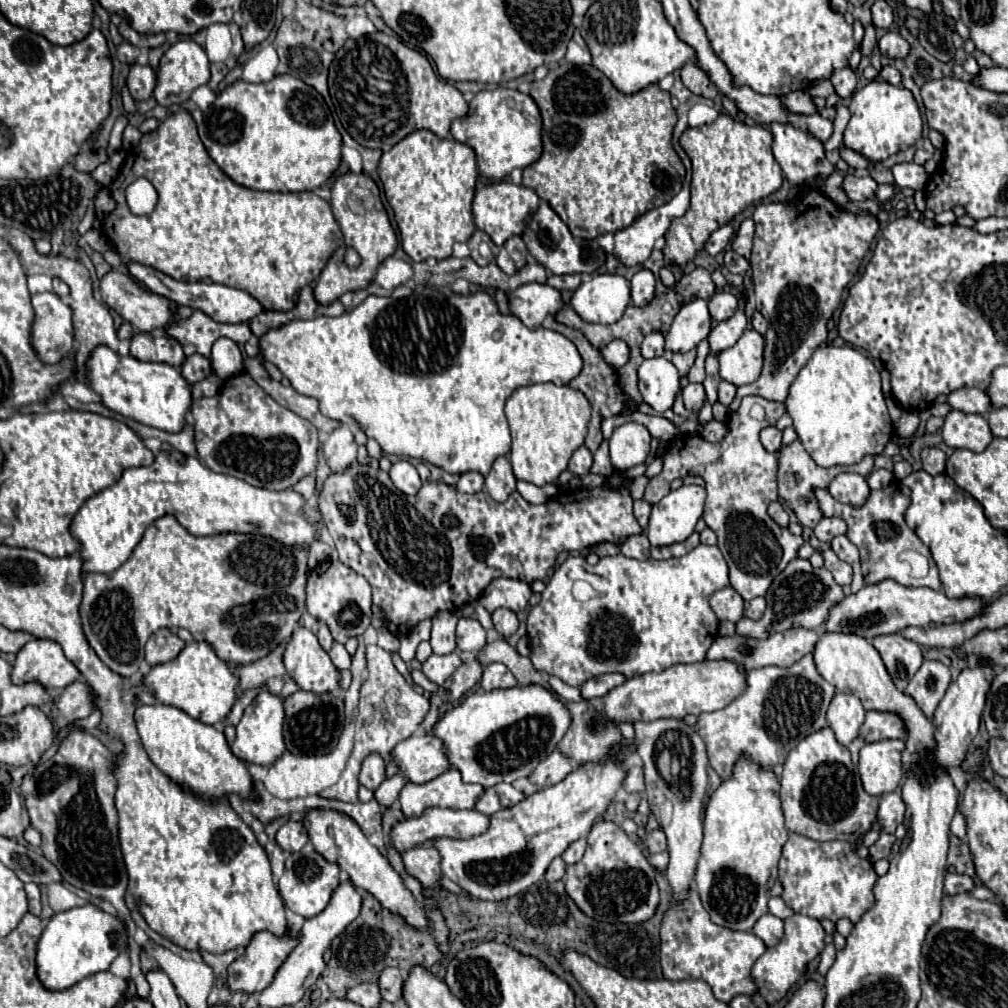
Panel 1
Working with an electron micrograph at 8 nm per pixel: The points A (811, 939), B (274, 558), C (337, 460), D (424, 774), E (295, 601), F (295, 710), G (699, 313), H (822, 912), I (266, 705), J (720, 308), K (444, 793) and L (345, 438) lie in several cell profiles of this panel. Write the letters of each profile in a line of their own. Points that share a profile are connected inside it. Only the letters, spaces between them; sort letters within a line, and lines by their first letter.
A
B E
C L
D
F
G
H
I
J
K

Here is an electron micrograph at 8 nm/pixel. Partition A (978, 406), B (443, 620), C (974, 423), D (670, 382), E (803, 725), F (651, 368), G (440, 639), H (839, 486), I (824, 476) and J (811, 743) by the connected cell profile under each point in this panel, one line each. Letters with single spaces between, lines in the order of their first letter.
A
B G
C
D F
E
H
I
J

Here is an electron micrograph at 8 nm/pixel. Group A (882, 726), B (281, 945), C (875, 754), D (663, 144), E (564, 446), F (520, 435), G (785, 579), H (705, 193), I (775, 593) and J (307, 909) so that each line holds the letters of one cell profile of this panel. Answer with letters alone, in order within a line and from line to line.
A
B
C
D
E F
G I
H
J

